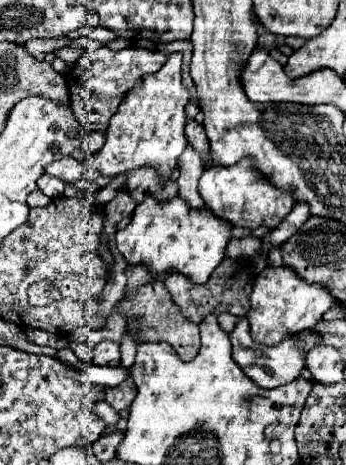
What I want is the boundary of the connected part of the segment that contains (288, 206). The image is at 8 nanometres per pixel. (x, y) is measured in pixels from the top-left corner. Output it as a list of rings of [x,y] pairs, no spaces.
[[[242,160],[242,164],[232,164],[230,168],[208,168],[200,176],[200,196],[204,204],[218,216],[234,226],[244,226],[244,228],[258,228],[258,226],[268,226],[276,228],[282,218],[290,214],[294,208],[294,196],[290,192],[282,192],[282,188],[274,188],[274,184],[266,184],[262,176],[256,176],[254,168]]]

